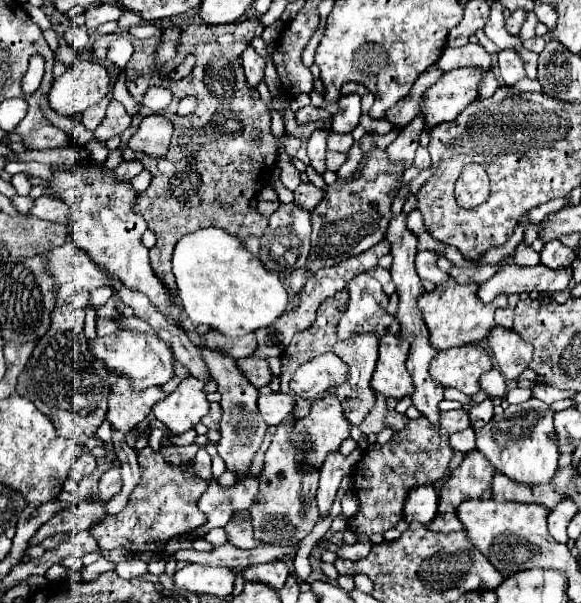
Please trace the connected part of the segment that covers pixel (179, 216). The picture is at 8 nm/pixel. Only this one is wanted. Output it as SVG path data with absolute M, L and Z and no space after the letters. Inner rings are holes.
M245 19L219 27L203 23L187 25L179 55L169 67L171 73L187 55L193 55L195 67L187 77L181 81L169 81L169 77L155 77L153 73L151 77L139 75L127 83L135 101L141 101L151 85L163 85L173 93L167 117L173 121L175 131L167 157L153 159L133 153L135 157L129 161L141 161L151 173L151 185L147 191L137 195L133 211L139 213L147 221L147 227L157 235L157 243L149 253L151 267L175 297L177 291L175 277L171 273L171 255L183 235L203 227L223 227L245 241L251 235L261 237L269 223L257 209L249 207L249 201L269 183L271 171L277 163L277 145L271 135L271 117L267 107L259 95L247 87L243 67L239 63L239 55L251 45L253 37L263 33L263 29L265 27L259 19ZM189 95L197 99L197 109L189 115L177 115L177 103Z

